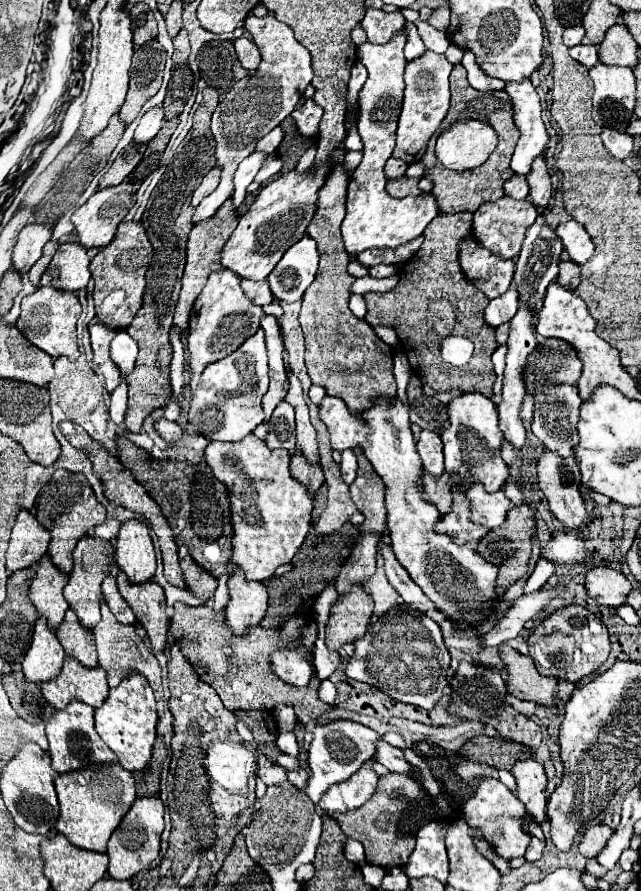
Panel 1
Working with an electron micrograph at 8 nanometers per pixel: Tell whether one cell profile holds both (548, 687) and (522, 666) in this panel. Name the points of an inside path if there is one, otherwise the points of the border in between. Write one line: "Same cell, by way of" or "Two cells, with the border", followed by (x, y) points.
Same cell, by way of (532, 682)

